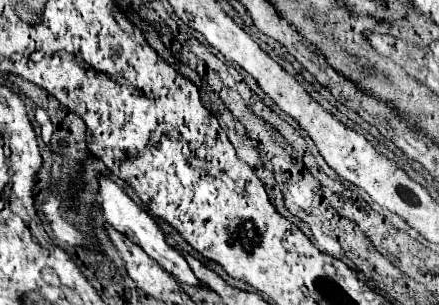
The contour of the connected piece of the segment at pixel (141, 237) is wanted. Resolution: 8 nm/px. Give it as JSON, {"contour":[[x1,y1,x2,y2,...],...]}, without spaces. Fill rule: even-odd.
{"contour":[[97,173,97,181,99,181,99,199,101,199,101,209,103,209,103,217,107,219,107,223,117,229,119,233,123,233,125,237,129,237,135,245,139,245,145,253,149,253,151,259,155,259,165,271,169,271,171,275,175,275,179,281,189,283,189,285,201,285,199,279,191,273,191,267,187,265,187,261,183,261,183,257,179,257,179,253,175,253,175,249,171,249,171,245,167,245,163,231,159,229,159,225,155,223,155,219,151,215,147,215,137,203,133,203,107,175]]}

